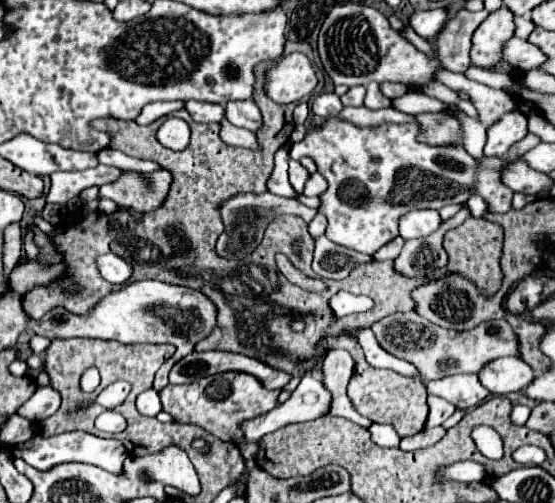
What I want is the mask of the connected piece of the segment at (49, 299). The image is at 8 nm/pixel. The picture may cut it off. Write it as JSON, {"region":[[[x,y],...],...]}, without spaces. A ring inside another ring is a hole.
{"region":[[[262,62],[262,63],[259,63],[259,64],[258,64],[258,65],[257,65],[257,66],[256,66],[256,67],[255,67],[255,69],[254,69],[254,74],[255,74],[255,84],[254,84],[254,85],[253,85],[253,101],[255,101],[255,103],[257,103],[257,107],[259,107],[259,111],[261,111],[261,115],[263,115],[263,125],[261,125],[261,129],[259,129],[259,131],[257,131],[257,133],[255,133],[255,135],[257,135],[257,143],[259,143],[259,149],[257,149],[257,151],[251,151],[251,149],[243,149],[243,147],[233,147],[233,145],[225,145],[225,143],[223,143],[223,141],[221,141],[221,137],[219,137],[219,131],[221,131],[221,125],[219,125],[219,123],[209,123],[209,125],[205,125],[205,123],[195,123],[195,121],[193,121],[193,141],[191,141],[191,143],[189,143],[189,147],[187,147],[187,149],[185,149],[185,151],[183,151],[183,153],[175,153],[175,151],[169,151],[169,149],[165,149],[165,147],[163,147],[163,145],[159,145],[159,141],[157,141],[157,139],[155,139],[155,133],[157,133],[157,127],[159,127],[159,121],[155,121],[155,123],[151,123],[151,125],[147,125],[147,127],[141,127],[141,125],[137,125],[137,123],[135,123],[135,121],[129,121],[129,123],[127,123],[127,121],[115,121],[115,119],[103,119],[103,121],[95,121],[95,127],[97,127],[97,129],[98,129],[98,130],[99,130],[99,131],[105,131],[105,133],[107,133],[107,135],[109,135],[109,137],[111,137],[111,143],[109,143],[109,147],[111,147],[111,149],[119,149],[119,151],[123,151],[123,153],[127,153],[127,155],[131,155],[131,157],[139,157],[139,159],[149,159],[149,161],[155,161],[155,163],[159,163],[159,165],[161,165],[161,169],[167,169],[167,171],[169,171],[169,173],[171,173],[171,175],[173,175],[173,183],[171,183],[171,189],[169,189],[169,195],[167,195],[167,197],[165,197],[165,201],[163,201],[163,203],[161,203],[161,205],[159,205],[159,207],[157,207],[157,209],[155,209],[155,211],[149,211],[149,213],[139,213],[139,211],[133,211],[133,209],[119,209],[119,211],[117,211],[117,213],[111,213],[111,215],[107,215],[107,213],[101,213],[101,211],[85,211],[85,209],[83,209],[83,211],[77,211],[77,213],[73,213],[73,215],[71,215],[71,219],[73,219],[73,221],[71,221],[71,223],[69,223],[69,225],[67,225],[67,223],[63,223],[63,225],[61,225],[61,231],[59,231],[59,233],[55,233],[55,235],[51,235],[51,237],[49,237],[49,241],[51,241],[51,243],[53,243],[53,247],[55,247],[55,249],[57,249],[57,251],[59,251],[59,253],[61,253],[61,261],[63,261],[63,263],[65,263],[65,265],[67,265],[67,275],[63,275],[63,277],[57,277],[57,279],[55,279],[55,281],[51,281],[51,283],[47,283],[47,285],[39,285],[39,287],[35,287],[35,289],[31,289],[31,291],[29,291],[29,293],[26,293],[26,294],[25,294],[25,296],[24,296],[24,297],[23,297],[23,298],[22,298],[22,307],[23,307],[23,310],[24,310],[24,311],[25,311],[25,313],[28,313],[28,315],[29,315],[29,317],[31,317],[31,318],[33,318],[33,319],[34,319],[34,320],[40,320],[40,319],[41,319],[41,318],[42,318],[42,317],[43,317],[43,316],[44,316],[44,315],[45,315],[45,314],[46,314],[46,313],[48,313],[48,312],[49,312],[49,311],[51,311],[51,310],[53,310],[53,309],[55,309],[55,308],[56,308],[56,307],[58,307],[58,306],[61,306],[61,307],[63,307],[63,309],[66,309],[66,310],[67,310],[67,311],[71,311],[71,313],[75,313],[75,315],[83,315],[83,313],[87,313],[87,309],[92,309],[92,308],[93,308],[93,307],[94,307],[94,306],[95,306],[95,305],[96,305],[96,304],[97,304],[97,301],[99,301],[99,299],[102,299],[102,298],[103,298],[103,297],[105,297],[105,296],[106,296],[106,295],[107,295],[107,293],[109,293],[109,291],[115,291],[115,290],[117,290],[117,289],[121,289],[121,288],[122,288],[122,287],[124,287],[124,286],[125,286],[125,285],[126,285],[126,284],[127,284],[127,283],[130,283],[130,282],[133,282],[133,281],[141,281],[141,280],[147,280],[147,279],[154,279],[154,280],[157,280],[157,281],[165,281],[165,283],[173,283],[173,285],[183,285],[183,287],[189,287],[189,289],[197,289],[197,291],[201,291],[201,293],[205,293],[205,295],[207,295],[207,297],[209,297],[209,299],[211,299],[211,301],[213,301],[213,303],[215,303],[215,307],[217,307],[217,325],[215,325],[215,329],[213,329],[213,331],[211,331],[211,333],[209,333],[209,335],[207,335],[207,337],[205,337],[205,339],[203,339],[203,341],[199,341],[199,343],[197,343],[197,351],[209,351],[209,349],[221,349],[221,351],[235,351],[235,353],[243,353],[243,355],[249,355],[249,357],[257,357],[257,359],[261,359],[261,361],[265,361],[265,363],[267,363],[267,365],[271,365],[271,367],[277,367],[277,369],[283,369],[283,371],[287,371],[287,373],[293,373],[293,375],[297,375],[297,371],[301,371],[301,369],[303,369],[303,367],[305,367],[305,365],[307,365],[307,361],[311,361],[311,349],[315,349],[315,345],[317,345],[317,341],[319,341],[319,339],[321,339],[321,337],[327,337],[327,349],[331,349],[331,345],[333,345],[333,343],[335,343],[335,339],[337,339],[337,335],[339,335],[339,331],[341,331],[341,329],[343,329],[343,327],[369,327],[369,325],[371,325],[371,323],[375,323],[375,321],[377,321],[377,319],[383,319],[383,317],[387,317],[387,315],[391,315],[391,313],[397,313],[397,311],[411,311],[411,309],[415,309],[415,303],[413,303],[413,301],[411,301],[411,297],[409,297],[409,293],[411,293],[411,289],[415,289],[415,287],[417,287],[417,286],[419,286],[419,285],[420,285],[420,284],[422,284],[422,283],[424,283],[424,282],[429,282],[429,281],[435,281],[435,280],[437,280],[437,279],[443,279],[443,277],[445,277],[445,275],[449,275],[449,273],[451,273],[451,271],[457,271],[457,273],[463,273],[463,277],[467,277],[467,279],[471,279],[471,281],[475,281],[475,283],[477,283],[477,285],[479,285],[479,289],[483,289],[483,291],[485,291],[485,293],[491,293],[491,291],[493,291],[493,293],[495,293],[495,289],[499,289],[499,285],[501,285],[501,269],[499,269],[499,257],[501,257],[501,245],[503,245],[503,229],[501,229],[501,227],[499,227],[499,225],[495,225],[495,223],[489,223],[489,221],[485,221],[485,219],[475,219],[475,217],[469,217],[469,219],[467,219],[467,221],[463,221],[463,223],[461,223],[461,225],[459,225],[459,227],[457,227],[457,229],[451,229],[451,231],[447,231],[447,233],[445,233],[445,239],[443,239],[443,247],[445,247],[445,251],[447,251],[447,255],[449,255],[449,261],[447,261],[447,265],[445,265],[445,267],[442,267],[442,268],[432,268],[432,270],[431,270],[431,271],[429,271],[429,275],[427,275],[427,276],[426,276],[426,277],[425,277],[425,278],[422,278],[422,279],[420,279],[420,278],[411,278],[411,277],[405,277],[405,275],[401,275],[401,273],[397,273],[397,269],[395,269],[395,267],[393,267],[393,261],[383,261],[383,263],[377,263],[377,261],[376,261],[376,260],[375,260],[375,261],[371,261],[371,263],[363,263],[363,265],[359,265],[359,267],[355,267],[355,269],[353,269],[353,271],[351,271],[351,275],[349,275],[349,277],[347,277],[347,279],[345,279],[345,281],[331,281],[331,279],[325,279],[325,283],[327,283],[327,291],[321,291],[321,293],[311,293],[311,291],[305,291],[305,289],[299,289],[299,287],[297,287],[297,285],[293,285],[293,283],[289,283],[289,281],[287,281],[287,279],[285,279],[285,277],[283,277],[283,275],[281,275],[281,273],[279,273],[279,269],[277,269],[277,267],[275,267],[275,255],[277,255],[277,253],[282,253],[282,254],[284,254],[284,255],[286,255],[286,256],[287,256],[287,257],[288,257],[288,259],[289,259],[289,260],[290,260],[290,261],[291,261],[291,263],[293,263],[293,265],[295,265],[295,259],[307,259],[307,263],[309,263],[309,269],[311,269],[311,271],[313,271],[313,270],[312,270],[312,267],[311,267],[311,263],[312,263],[312,259],[313,259],[313,252],[314,252],[314,248],[315,248],[315,240],[314,240],[314,239],[313,239],[313,238],[312,238],[312,237],[311,237],[311,235],[309,235],[309,231],[307,231],[307,223],[303,223],[303,221],[301,221],[301,217],[297,217],[297,216],[294,216],[294,215],[282,215],[282,216],[278,216],[278,217],[277,217],[277,218],[275,218],[275,219],[274,219],[274,220],[273,220],[273,221],[272,221],[272,222],[271,222],[271,223],[270,223],[270,224],[269,224],[269,225],[268,225],[268,226],[267,226],[267,228],[266,228],[266,229],[265,229],[265,234],[264,234],[264,237],[263,237],[263,240],[262,240],[262,241],[261,241],[261,243],[260,243],[260,244],[259,244],[259,245],[258,245],[258,246],[257,246],[257,249],[255,249],[255,251],[253,251],[253,253],[251,253],[251,255],[249,255],[249,257],[245,257],[245,259],[243,259],[243,261],[231,261],[231,259],[223,259],[223,257],[219,257],[219,255],[217,255],[217,253],[215,253],[215,241],[217,241],[217,239],[218,239],[218,238],[219,238],[219,235],[221,235],[221,227],[223,227],[223,225],[221,225],[221,217],[219,217],[219,213],[217,213],[217,205],[215,205],[215,203],[219,203],[219,201],[225,201],[225,197],[231,197],[231,193],[237,193],[237,191],[257,191],[257,193],[261,193],[261,191],[265,191],[265,183],[267,183],[267,179],[269,179],[269,175],[271,175],[271,171],[273,171],[273,157],[275,157],[275,153],[277,153],[277,149],[279,149],[279,147],[283,147],[283,145],[285,145],[285,143],[287,143],[287,141],[289,141],[289,137],[291,137],[291,133],[293,133],[293,129],[295,129],[295,123],[293,123],[293,109],[295,109],[295,105],[287,105],[287,107],[283,107],[283,105],[275,105],[275,103],[271,103],[271,101],[267,101],[267,95],[265,95],[265,93],[263,93],[263,71],[266,71],[266,69],[267,69],[267,67],[269,67],[269,66],[270,66],[270,65],[271,65],[271,64],[270,64],[270,63],[269,63],[269,62]],[[169,227],[171,227],[171,229],[173,229],[173,231],[175,231],[175,233],[183,233],[183,235],[185,235],[185,241],[189,241],[189,249],[185,249],[185,247],[183,247],[183,245],[169,245],[169,233],[165,233],[165,229],[169,229]],[[295,241],[299,241],[299,242],[300,242],[300,251],[299,251],[299,253],[298,253],[298,254],[299,254],[299,255],[298,255],[298,254],[296,254],[296,253],[295,253],[295,251],[294,251],[294,249],[293,249],[293,243],[295,243]],[[105,253],[117,253],[117,255],[119,255],[119,257],[123,257],[123,259],[127,259],[127,261],[129,261],[129,263],[131,263],[131,265],[133,265],[133,275],[131,275],[131,279],[130,279],[130,280],[129,280],[129,282],[126,282],[126,283],[125,283],[125,284],[123,284],[123,285],[119,285],[119,286],[118,286],[118,285],[112,285],[112,284],[111,284],[111,283],[108,283],[108,282],[106,282],[106,281],[103,281],[103,279],[101,279],[101,277],[99,277],[99,273],[97,273],[97,269],[95,269],[95,259],[97,259],[97,257],[99,257],[99,255],[105,255]],[[73,285],[77,285],[77,287],[79,287],[79,291],[73,291],[73,289],[71,289],[71,287],[73,287]],[[341,289],[343,289],[343,291],[349,291],[349,293],[359,293],[359,295],[367,295],[367,297],[371,297],[371,299],[373,299],[373,303],[375,303],[375,305],[373,305],[373,309],[369,309],[369,311],[365,311],[365,313],[353,313],[353,315],[347,315],[347,317],[345,317],[345,319],[341,319],[341,321],[335,321],[335,323],[333,323],[333,317],[331,317],[331,309],[329,309],[329,299],[331,299],[331,297],[333,297],[333,295],[335,295],[335,293],[337,293],[337,291],[341,291]],[[295,317],[301,317],[301,319],[303,319],[303,321],[305,321],[305,329],[303,329],[303,331],[301,331],[301,333],[295,333],[295,331],[291,331],[291,329],[289,329],[289,321],[291,321],[291,319],[295,319]]]}

